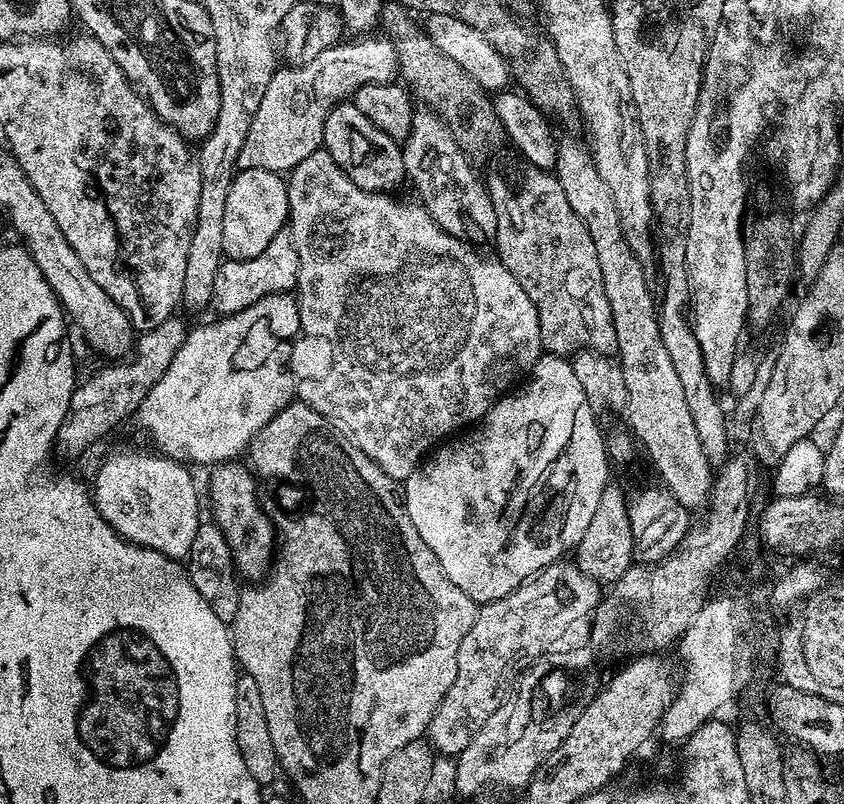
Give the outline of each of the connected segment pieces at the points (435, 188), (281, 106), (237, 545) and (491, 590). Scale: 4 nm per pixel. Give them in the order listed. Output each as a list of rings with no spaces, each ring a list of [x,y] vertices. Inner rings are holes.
[[[431,110],[413,111],[412,130],[402,151],[407,179],[416,183],[419,199],[437,226],[464,244],[491,245],[498,230],[491,191],[480,181],[479,174],[472,169],[473,161],[456,145],[454,134],[450,134],[442,118]]]
[[[368,34],[363,38],[352,38],[349,44],[337,42],[331,44],[318,58],[299,66],[280,66],[270,78],[270,86],[266,94],[262,94],[262,102],[258,102],[258,110],[250,122],[250,130],[246,134],[246,142],[238,154],[237,169],[241,172],[261,168],[281,174],[291,173],[310,154],[321,151],[324,143],[324,123],[332,108],[345,103],[358,89],[367,84],[390,84],[397,79],[400,70],[400,59],[396,53],[396,45],[387,35]]]
[[[227,462],[217,463],[211,469],[212,477],[208,480],[208,496],[212,499],[211,519],[226,536],[232,563],[236,565],[236,571],[245,581],[260,582],[265,579],[264,567],[271,565],[274,560],[274,552],[268,548],[277,547],[278,532],[274,527],[273,517],[264,513],[260,500],[256,497],[258,481],[251,471],[243,463]]]
[[[544,354],[536,361],[536,366],[530,373],[530,379],[532,381],[520,393],[517,391],[515,394],[505,395],[475,426],[441,443],[402,484],[404,505],[410,514],[410,522],[414,522],[418,534],[422,534],[422,542],[426,542],[426,546],[434,550],[438,562],[442,562],[442,570],[446,570],[446,578],[450,578],[450,582],[454,582],[454,586],[458,586],[458,590],[465,592],[470,599],[476,601],[477,605],[488,604],[491,600],[510,594],[537,572],[563,557],[560,555],[566,550],[575,549],[592,520],[602,492],[610,484],[607,441],[605,435],[601,434],[599,426],[596,425],[595,413],[583,392],[581,383],[575,377],[573,365],[563,357]]]

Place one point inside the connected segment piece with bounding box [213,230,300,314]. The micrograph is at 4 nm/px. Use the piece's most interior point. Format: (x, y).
(240, 283)

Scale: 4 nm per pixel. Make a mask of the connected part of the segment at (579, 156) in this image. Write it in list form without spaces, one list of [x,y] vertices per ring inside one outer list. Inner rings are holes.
[[[561,139],[556,146],[556,166],[554,175],[559,180],[562,190],[566,194],[566,202],[570,202],[574,214],[582,219],[594,241],[594,248],[598,255],[598,264],[601,267],[604,293],[610,302],[611,320],[614,322],[616,356],[623,372],[624,384],[627,390],[626,416],[630,424],[629,429],[635,439],[648,450],[657,472],[664,480],[663,485],[671,497],[683,505],[687,510],[694,512],[696,508],[702,509],[711,501],[714,487],[714,472],[712,465],[702,450],[698,439],[698,430],[695,429],[694,420],[690,415],[686,396],[682,394],[682,382],[679,381],[678,372],[666,351],[661,340],[659,317],[656,311],[654,298],[648,292],[648,284],[644,274],[643,263],[637,259],[629,244],[625,242],[621,224],[618,222],[618,206],[614,202],[614,194],[610,194],[610,186],[602,182],[602,174],[598,174],[596,161],[587,147],[583,148],[574,140]]]

